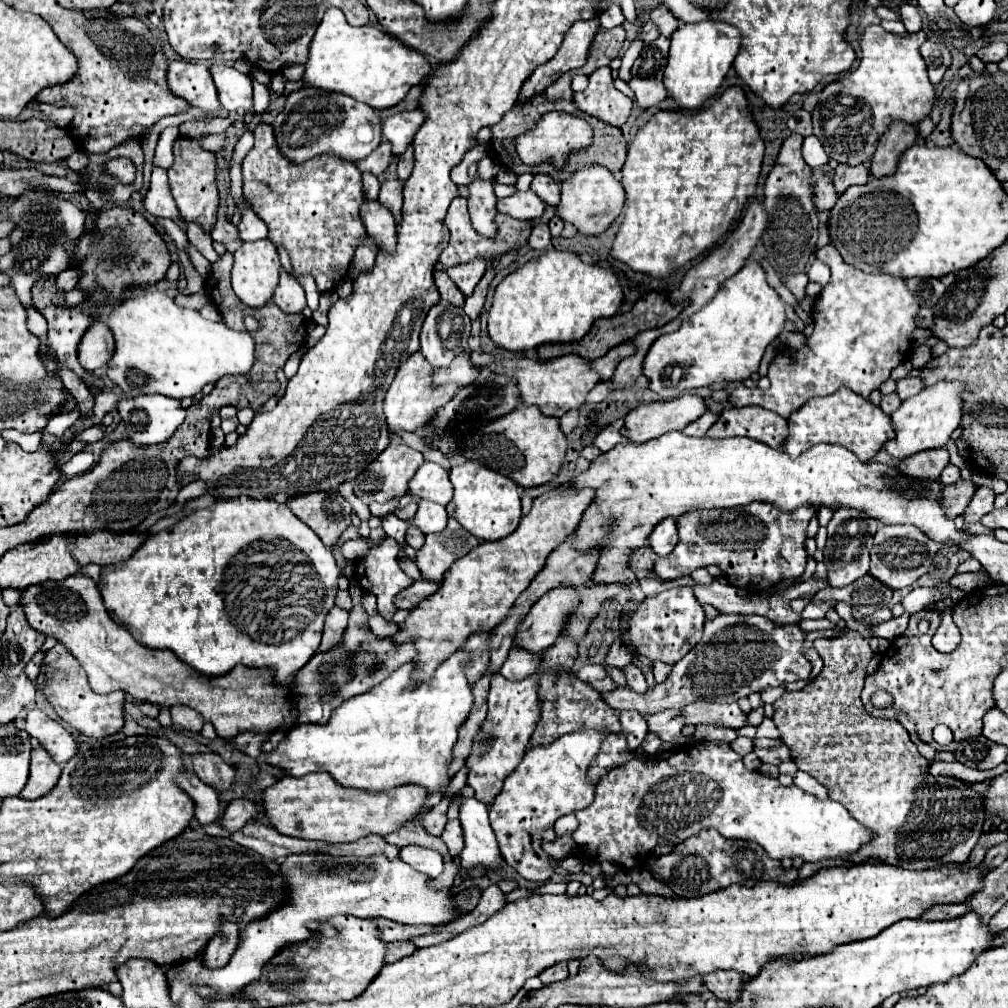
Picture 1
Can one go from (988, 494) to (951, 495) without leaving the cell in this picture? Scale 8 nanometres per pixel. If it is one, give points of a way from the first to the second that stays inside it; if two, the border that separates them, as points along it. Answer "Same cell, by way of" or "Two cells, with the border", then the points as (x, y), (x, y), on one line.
Two cells, with the border (963, 515), (966, 511), (966, 508), (968, 507), (968, 504), (970, 503), (970, 500), (974, 497), (974, 492), (976, 491), (977, 487)

